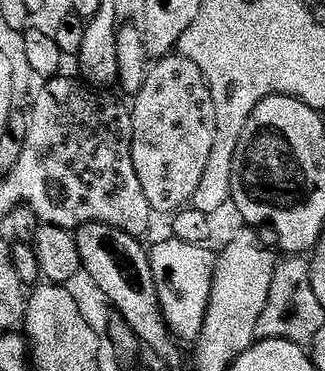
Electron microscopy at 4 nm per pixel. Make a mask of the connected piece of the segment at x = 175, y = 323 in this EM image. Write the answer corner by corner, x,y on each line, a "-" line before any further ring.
167,238
161,244
150,248
152,273
160,299
160,309
173,337
200,335
204,325
204,315
212,293
212,279
216,273
214,256
203,244
191,244
175,238

